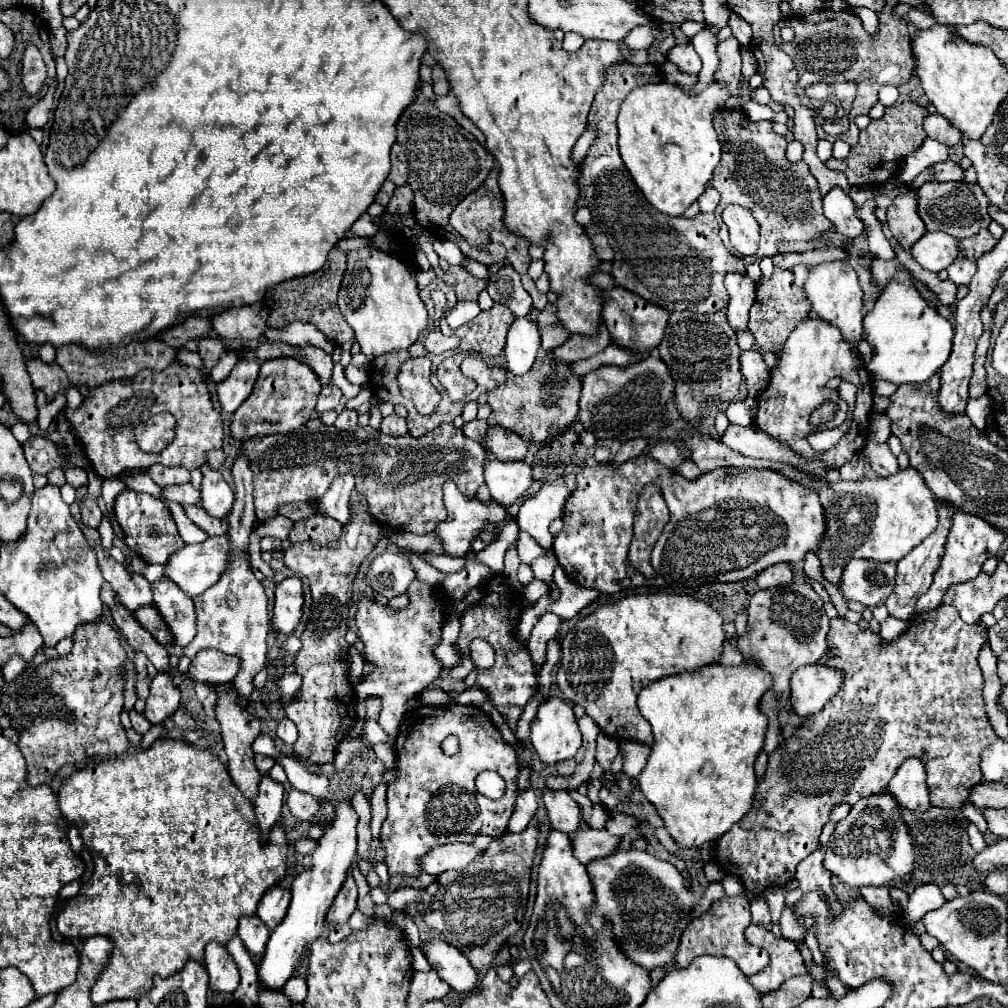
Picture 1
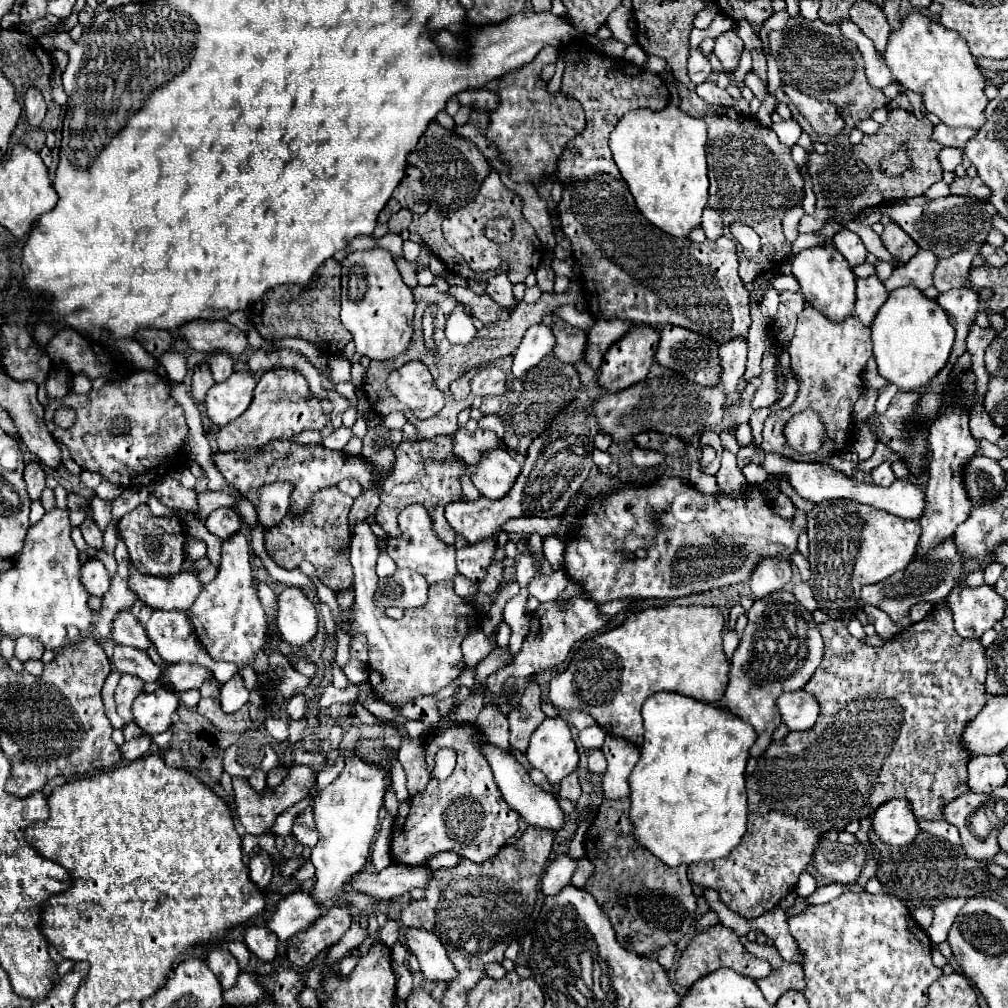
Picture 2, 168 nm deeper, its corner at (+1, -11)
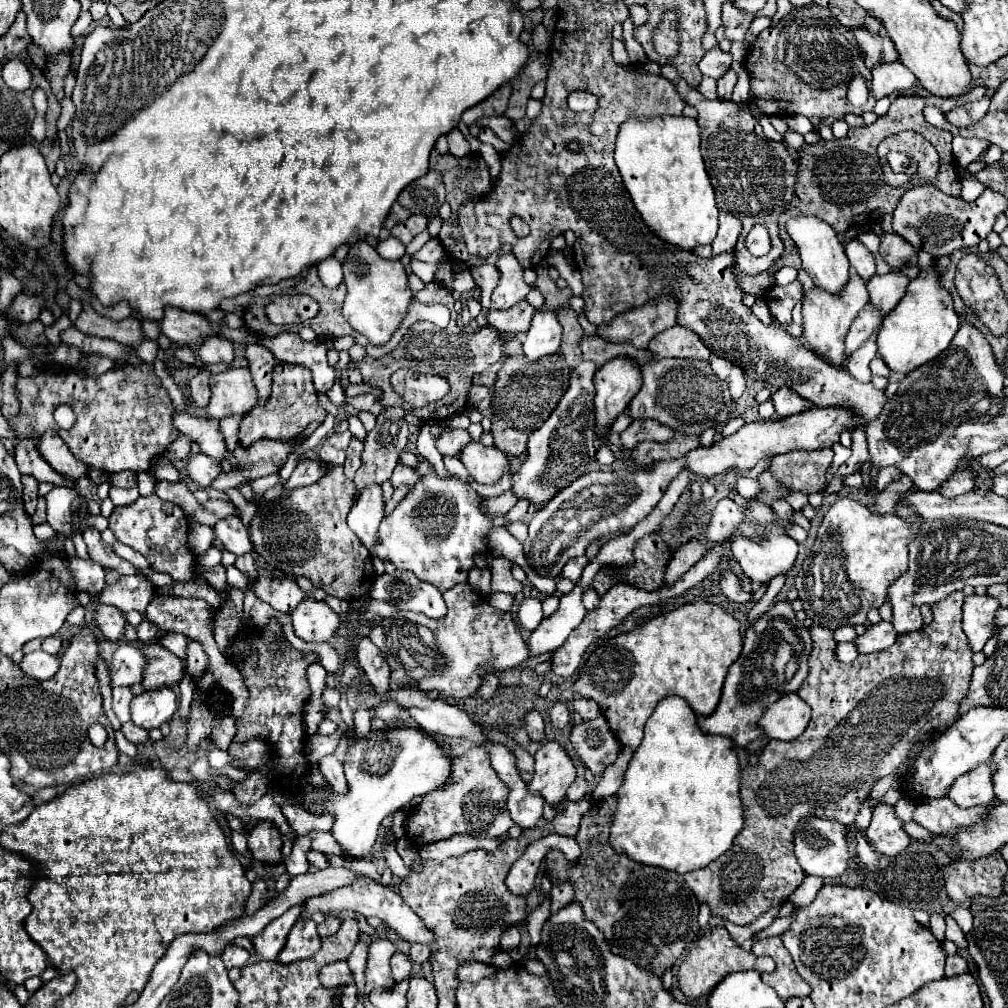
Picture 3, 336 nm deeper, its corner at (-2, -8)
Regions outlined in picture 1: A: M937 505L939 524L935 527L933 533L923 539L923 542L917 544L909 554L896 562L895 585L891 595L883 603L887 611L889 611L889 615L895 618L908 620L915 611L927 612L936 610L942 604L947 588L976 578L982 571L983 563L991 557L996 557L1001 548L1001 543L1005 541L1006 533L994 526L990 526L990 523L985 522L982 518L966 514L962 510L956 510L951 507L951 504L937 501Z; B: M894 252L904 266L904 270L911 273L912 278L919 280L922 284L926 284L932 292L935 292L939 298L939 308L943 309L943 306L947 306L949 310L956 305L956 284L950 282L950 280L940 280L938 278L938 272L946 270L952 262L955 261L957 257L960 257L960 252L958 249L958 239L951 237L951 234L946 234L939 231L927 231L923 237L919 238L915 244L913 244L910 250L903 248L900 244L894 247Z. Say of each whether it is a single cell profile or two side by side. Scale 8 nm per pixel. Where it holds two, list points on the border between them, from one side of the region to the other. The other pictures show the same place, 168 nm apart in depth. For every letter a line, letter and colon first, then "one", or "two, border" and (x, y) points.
A: two, border (954, 509), (941, 559), (932, 573), (928, 587), (916, 600), (916, 610)
B: two, border (909, 250), (912, 257), (925, 269), (936, 273)

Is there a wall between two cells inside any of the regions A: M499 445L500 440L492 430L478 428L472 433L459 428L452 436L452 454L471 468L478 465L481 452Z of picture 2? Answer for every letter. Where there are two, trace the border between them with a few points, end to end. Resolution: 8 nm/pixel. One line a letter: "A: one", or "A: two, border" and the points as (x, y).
A: one

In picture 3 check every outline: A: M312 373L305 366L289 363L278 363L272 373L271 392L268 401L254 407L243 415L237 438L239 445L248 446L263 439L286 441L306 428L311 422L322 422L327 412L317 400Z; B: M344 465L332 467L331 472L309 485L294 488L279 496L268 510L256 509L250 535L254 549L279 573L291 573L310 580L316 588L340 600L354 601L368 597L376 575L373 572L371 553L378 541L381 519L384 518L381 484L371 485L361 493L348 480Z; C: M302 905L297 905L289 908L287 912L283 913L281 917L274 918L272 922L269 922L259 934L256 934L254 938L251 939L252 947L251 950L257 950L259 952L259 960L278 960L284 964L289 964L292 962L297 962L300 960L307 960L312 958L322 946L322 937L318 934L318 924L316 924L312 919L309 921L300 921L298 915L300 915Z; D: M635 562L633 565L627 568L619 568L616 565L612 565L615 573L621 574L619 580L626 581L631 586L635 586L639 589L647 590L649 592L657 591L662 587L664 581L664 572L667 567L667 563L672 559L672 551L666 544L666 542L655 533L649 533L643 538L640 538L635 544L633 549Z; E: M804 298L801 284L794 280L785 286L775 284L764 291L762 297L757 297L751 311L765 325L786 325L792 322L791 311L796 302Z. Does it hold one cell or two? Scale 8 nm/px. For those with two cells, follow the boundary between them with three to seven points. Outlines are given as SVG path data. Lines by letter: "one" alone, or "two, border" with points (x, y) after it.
A: one
B: two, border (358, 493), (353, 505), (348, 510), (345, 521), (370, 554)
C: two, border (298, 919), (288, 931), (278, 958)
D: one
E: two, border (763, 296), (768, 312), (776, 322)

